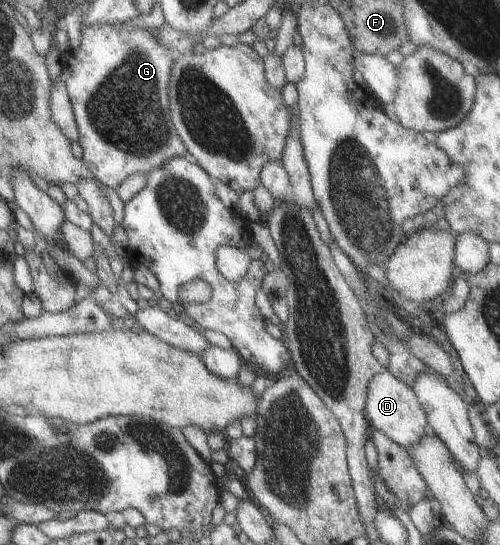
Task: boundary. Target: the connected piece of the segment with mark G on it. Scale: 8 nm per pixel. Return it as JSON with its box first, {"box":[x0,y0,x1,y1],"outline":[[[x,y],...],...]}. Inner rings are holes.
{"box":[59,23,187,190],"outline":[[[122,23],[89,24],[79,30],[78,46],[73,51],[65,50],[59,57],[60,79],[71,104],[77,142],[82,148],[81,161],[99,184],[114,190],[126,176],[134,172],[148,174],[169,158],[182,157],[187,151],[170,122],[166,96],[170,71],[178,55],[157,43],[155,30],[129,29]]]}

